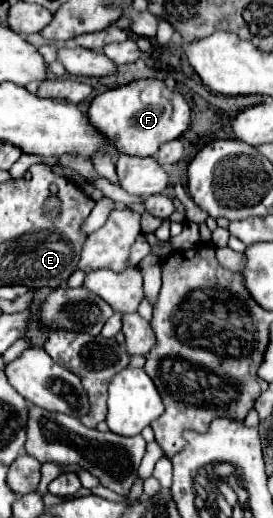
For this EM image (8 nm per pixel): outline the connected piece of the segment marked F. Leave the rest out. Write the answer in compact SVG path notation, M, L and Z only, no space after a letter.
M139 79L109 89L91 101L87 115L91 123L103 129L115 147L119 147L119 153L137 157L155 155L163 143L179 139L191 123L191 107L185 97L177 91L169 91L161 79Z

